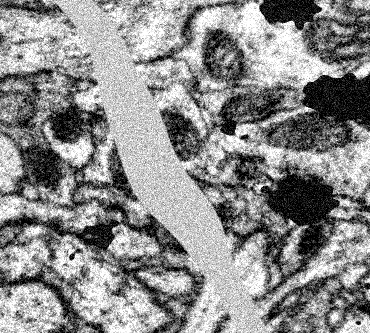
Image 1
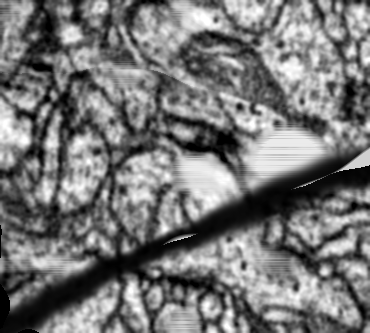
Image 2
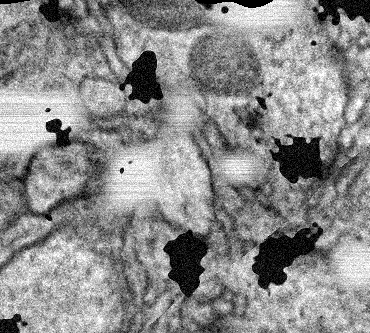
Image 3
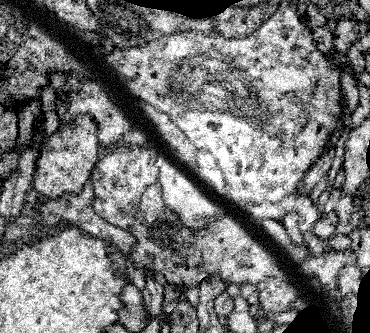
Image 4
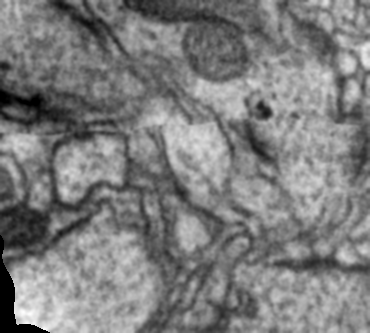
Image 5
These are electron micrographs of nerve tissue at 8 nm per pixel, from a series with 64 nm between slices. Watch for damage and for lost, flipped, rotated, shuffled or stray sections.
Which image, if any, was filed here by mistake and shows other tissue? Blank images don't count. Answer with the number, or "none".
1

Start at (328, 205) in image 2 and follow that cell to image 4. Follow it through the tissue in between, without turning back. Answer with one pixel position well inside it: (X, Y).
(325, 226)

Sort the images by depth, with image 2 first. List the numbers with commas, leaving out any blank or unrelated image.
2, 4, 3, 5

